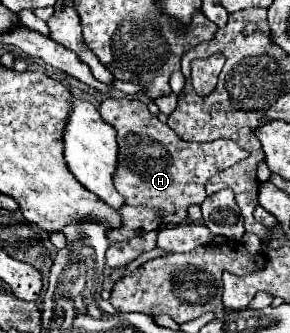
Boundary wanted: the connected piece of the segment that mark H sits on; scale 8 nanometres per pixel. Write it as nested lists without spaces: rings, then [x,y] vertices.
[[[105,99],[99,111],[101,117],[107,119],[105,123],[117,129],[117,191],[125,197],[127,205],[161,209],[165,215],[163,223],[183,223],[187,219],[187,207],[205,201],[205,183],[215,173],[247,157],[247,151],[231,139],[217,139],[211,143],[187,143],[179,139],[179,135],[175,135],[167,123],[161,123],[155,115],[151,115],[147,105],[139,99]]]

